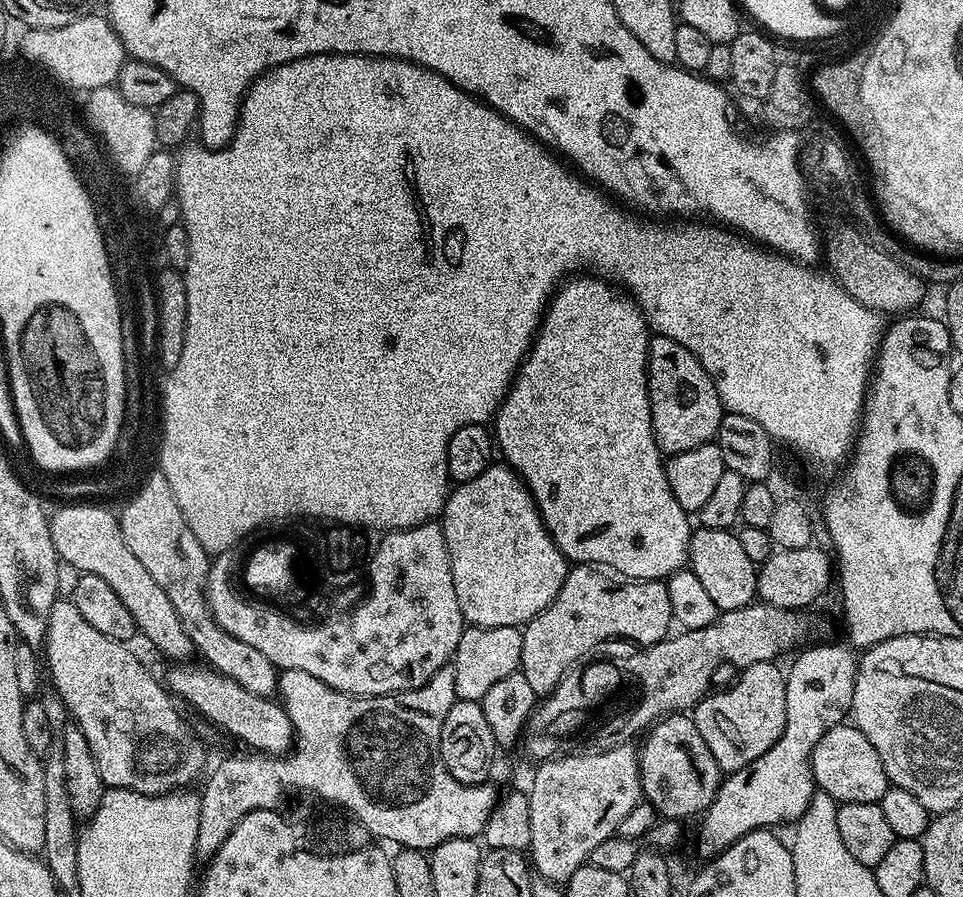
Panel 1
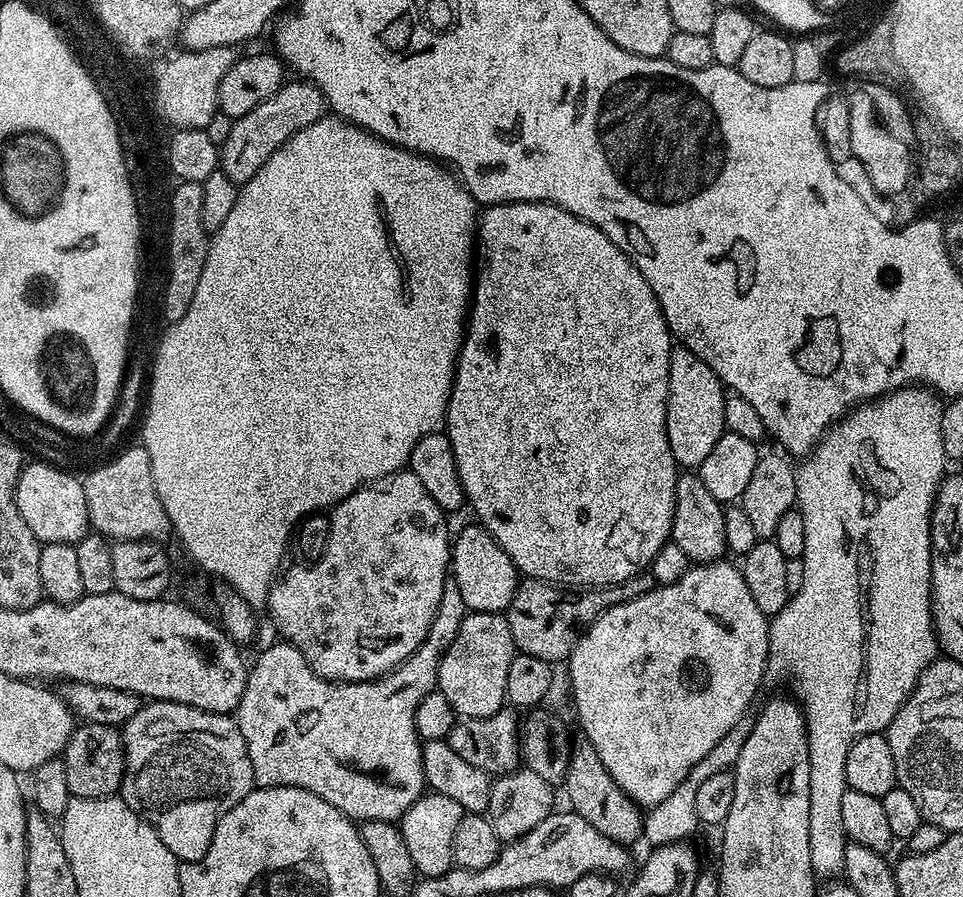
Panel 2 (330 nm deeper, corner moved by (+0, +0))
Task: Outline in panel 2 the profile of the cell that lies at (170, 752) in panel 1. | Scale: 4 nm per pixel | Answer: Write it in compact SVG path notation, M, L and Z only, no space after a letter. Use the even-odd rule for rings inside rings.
M154 700L123 724L122 735L124 777L119 795L126 806L156 829L177 861L202 859L222 814L238 806L256 784L239 723L231 715Z

